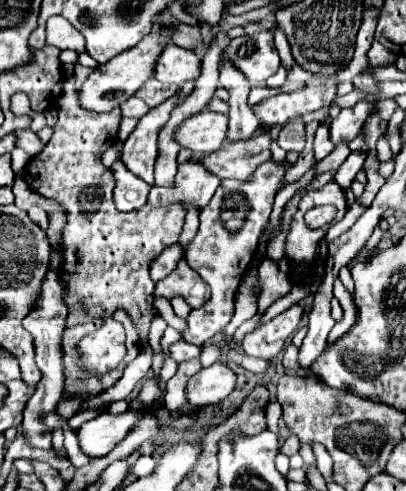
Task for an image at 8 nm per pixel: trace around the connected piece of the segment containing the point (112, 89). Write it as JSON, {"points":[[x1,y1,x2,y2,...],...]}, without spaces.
{"points":[[153,27,151,35,147,35,147,39,143,39,143,43,139,43,139,47,133,47,131,51,125,51,121,55,117,55,115,59,111,59,109,63,99,65,97,69,93,69,93,73,85,79,85,83,79,89,79,105,85,107,87,111,95,111,95,113,107,113,115,107,119,107,123,101,127,101,131,95,137,93,137,89,151,79,151,67,155,67,155,59,159,57,159,49,163,47,163,43,169,43,173,29,163,29,163,27]]}

